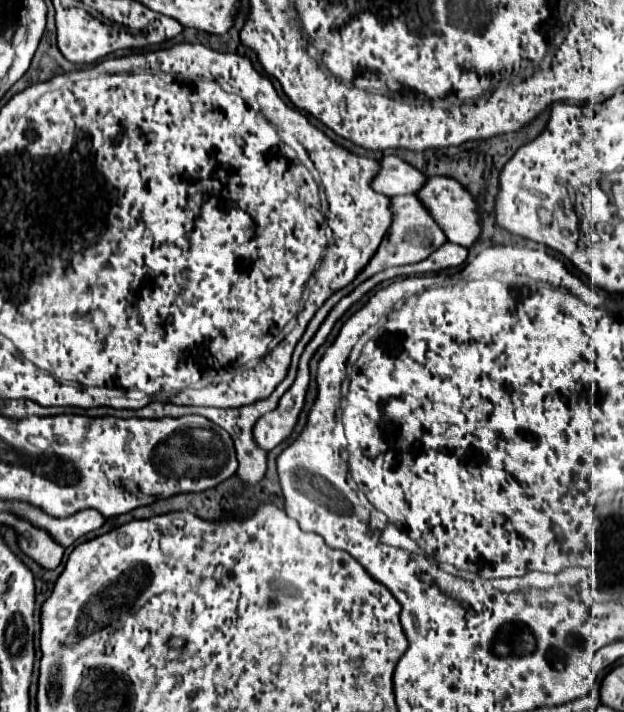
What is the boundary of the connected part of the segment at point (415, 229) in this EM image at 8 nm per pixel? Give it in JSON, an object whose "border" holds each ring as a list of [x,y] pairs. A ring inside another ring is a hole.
{"border":[[[401,195],[401,197],[391,197],[391,211],[393,211],[393,225],[389,227],[387,235],[383,237],[375,257],[371,259],[371,263],[363,269],[363,273],[357,275],[357,279],[345,287],[343,291],[339,291],[339,299],[345,297],[351,289],[355,289],[355,285],[367,281],[367,277],[373,277],[375,273],[389,269],[389,267],[399,267],[399,265],[411,265],[411,263],[419,263],[423,259],[427,259],[435,249],[439,249],[447,237],[441,231],[441,227],[435,223],[435,219],[431,217],[431,213],[425,209],[425,205],[419,201],[417,195]]]}

